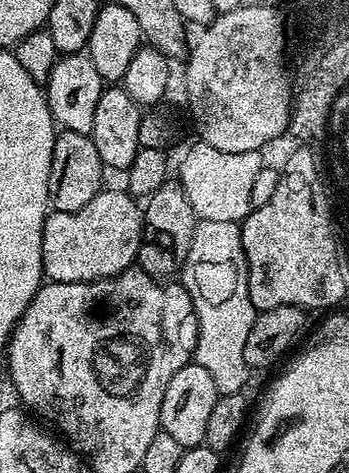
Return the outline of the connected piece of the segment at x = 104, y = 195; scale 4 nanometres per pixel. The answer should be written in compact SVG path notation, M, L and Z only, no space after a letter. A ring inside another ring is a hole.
M103 187L86 206L72 213L51 211L42 235L42 270L47 281L109 280L138 259L143 242L143 209L129 191Z

